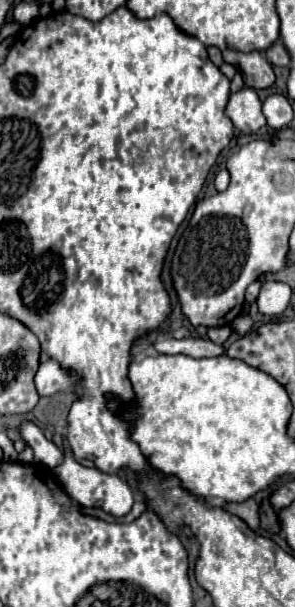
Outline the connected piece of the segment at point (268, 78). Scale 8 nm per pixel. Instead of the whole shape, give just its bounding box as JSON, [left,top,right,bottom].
[223,49,275,89]

